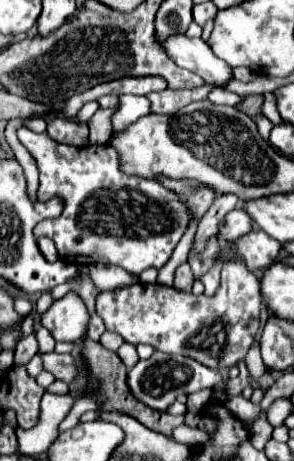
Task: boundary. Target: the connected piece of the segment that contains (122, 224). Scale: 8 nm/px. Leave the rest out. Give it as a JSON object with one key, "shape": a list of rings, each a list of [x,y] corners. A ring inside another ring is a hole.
{"shape":[[[18,127],[16,135],[20,143],[34,155],[40,169],[40,185],[36,191],[38,201],[50,201],[52,197],[62,199],[64,211],[56,219],[44,219],[36,225],[36,237],[50,237],[56,243],[58,255],[62,261],[76,265],[94,265],[110,263],[126,269],[132,275],[140,275],[144,269],[154,267],[162,269],[170,259],[174,247],[188,229],[190,213],[188,207],[180,201],[178,193],[166,189],[160,181],[144,181],[142,177],[124,177],[116,165],[116,153],[108,145],[88,145],[72,147],[52,141],[46,133],[34,133],[26,127]]]}

